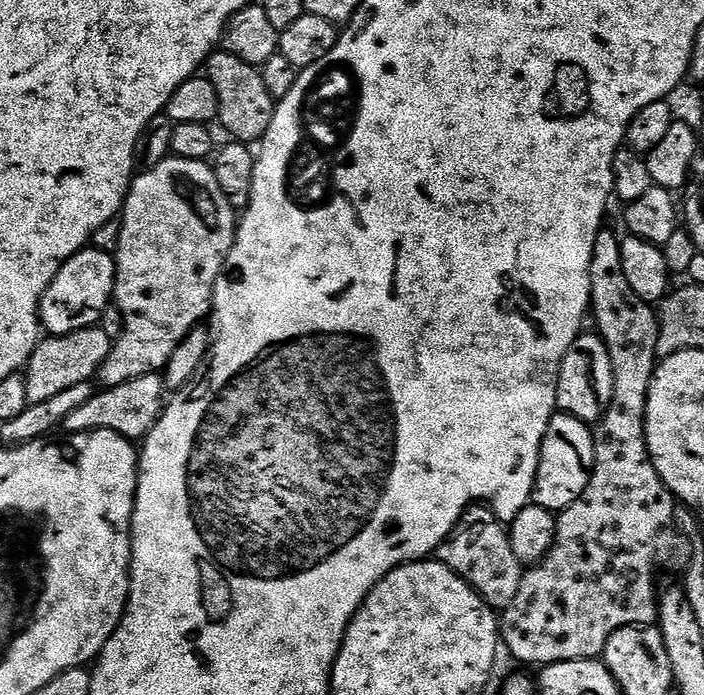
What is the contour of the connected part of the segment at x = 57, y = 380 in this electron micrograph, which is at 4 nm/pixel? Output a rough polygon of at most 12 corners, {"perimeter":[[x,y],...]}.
{"perimeter":[[99,326],[41,339],[29,404],[92,380],[113,343]]}

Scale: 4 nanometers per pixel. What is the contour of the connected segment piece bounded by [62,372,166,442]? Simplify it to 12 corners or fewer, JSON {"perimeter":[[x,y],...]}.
{"perimeter":[[151,372],[97,391],[65,433],[114,430],[143,441],[166,403]]}

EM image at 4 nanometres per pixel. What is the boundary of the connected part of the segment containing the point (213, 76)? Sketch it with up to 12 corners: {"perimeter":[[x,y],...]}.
{"perimeter":[[217,50],[206,75],[218,124],[249,146],[263,140],[277,101],[260,68]]}

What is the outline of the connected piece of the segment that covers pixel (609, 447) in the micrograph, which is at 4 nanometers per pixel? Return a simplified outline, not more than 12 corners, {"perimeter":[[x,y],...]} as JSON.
{"perimeter":[[590,258],[612,401],[550,550],[498,616],[543,666],[651,625],[682,540],[644,437],[657,309]]}

